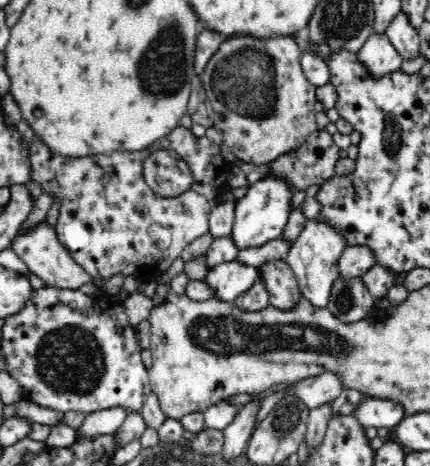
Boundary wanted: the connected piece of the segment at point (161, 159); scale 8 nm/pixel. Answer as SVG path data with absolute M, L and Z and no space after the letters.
M158 150L143 161L143 176L155 195L171 198L192 185L188 164L174 150Z

